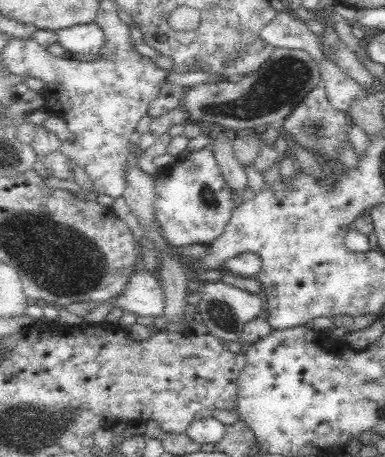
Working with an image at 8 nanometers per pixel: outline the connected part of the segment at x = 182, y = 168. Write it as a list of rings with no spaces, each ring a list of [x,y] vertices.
[[[204,146],[187,157],[170,161],[154,177],[153,185],[156,220],[160,220],[164,238],[172,247],[188,244],[207,246],[226,229],[233,211],[232,195],[212,149]]]

